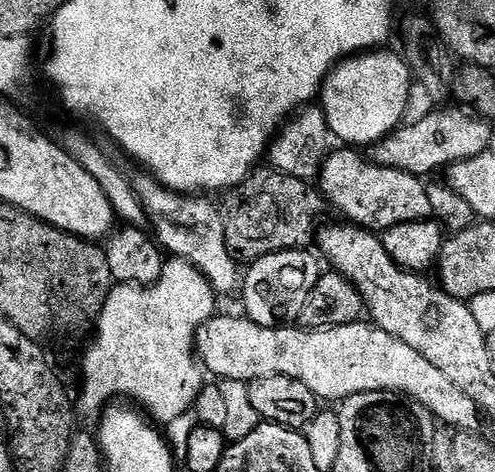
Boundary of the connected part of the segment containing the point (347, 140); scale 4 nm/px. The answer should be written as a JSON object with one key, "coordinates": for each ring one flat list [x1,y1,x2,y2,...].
{"coordinates":[[372,50,348,56,323,81,321,107,336,141,343,140,339,142,347,146,370,146,403,124,413,73,398,51,387,51]]}

